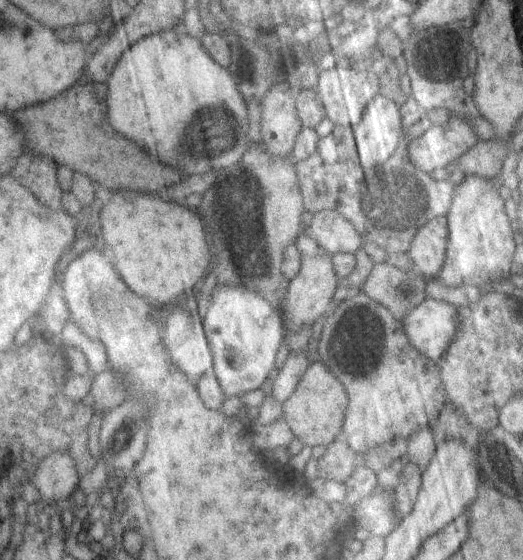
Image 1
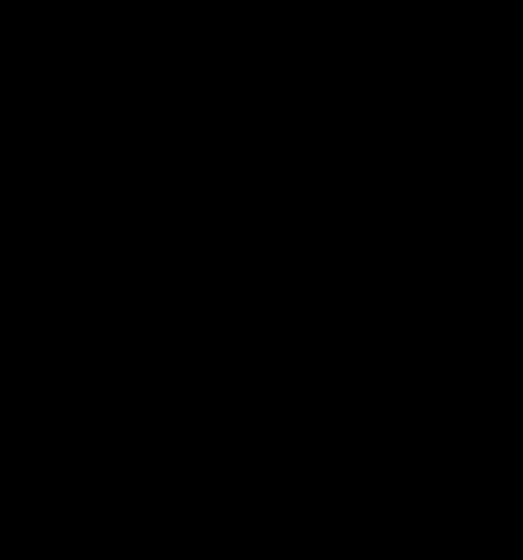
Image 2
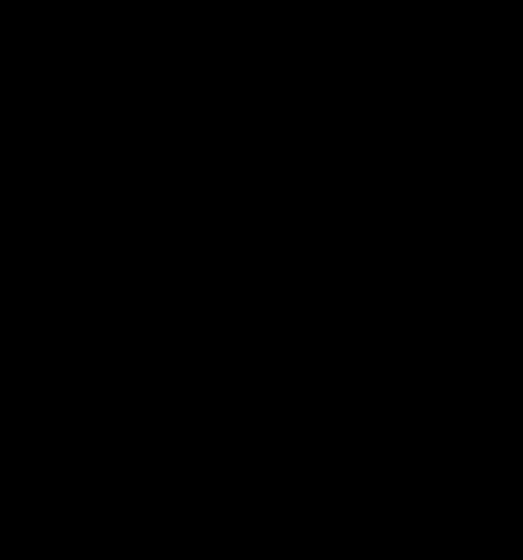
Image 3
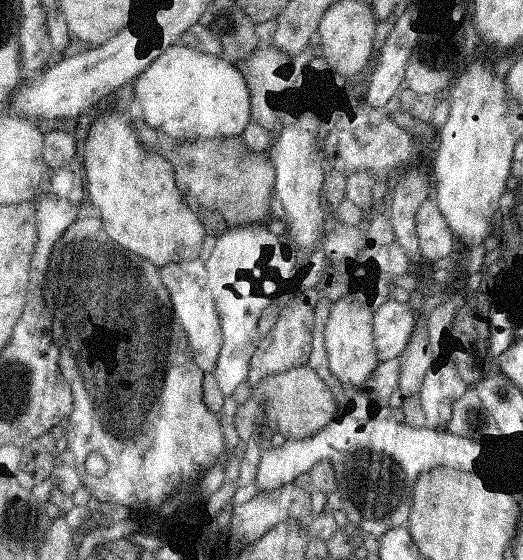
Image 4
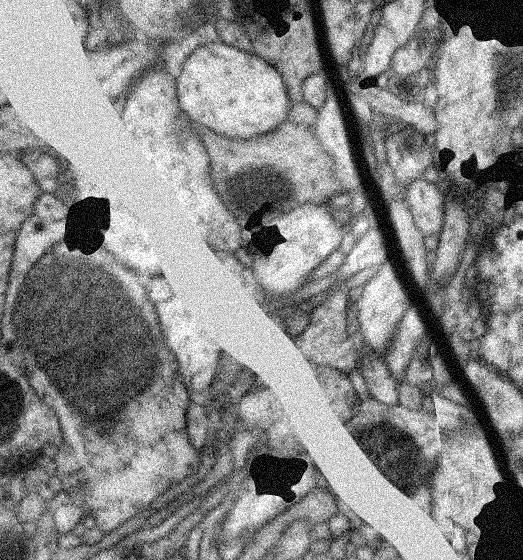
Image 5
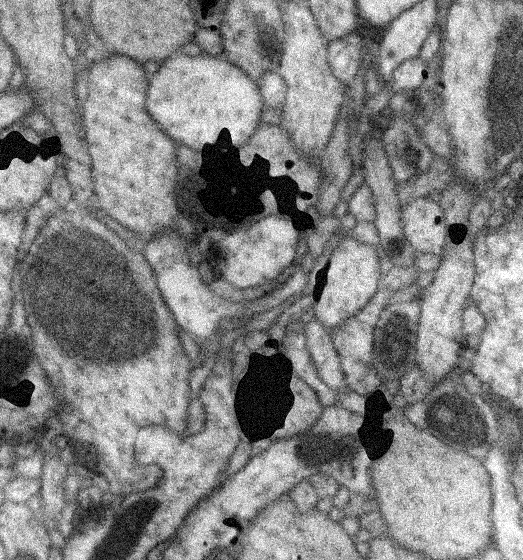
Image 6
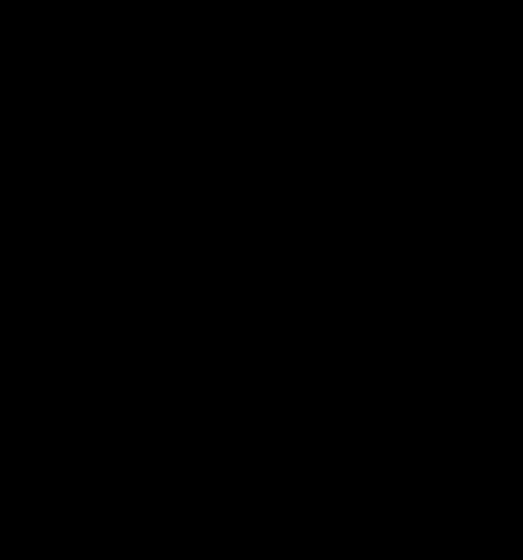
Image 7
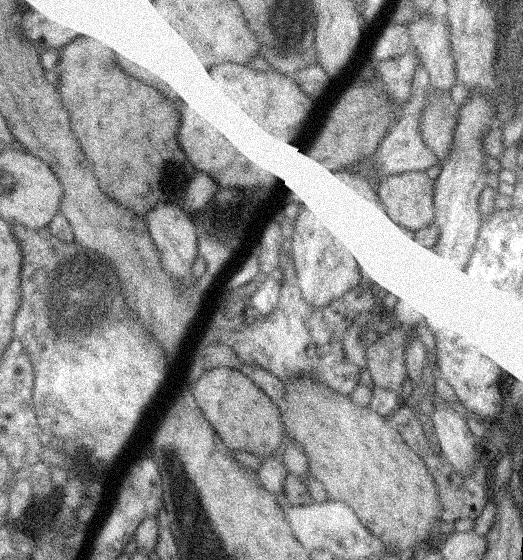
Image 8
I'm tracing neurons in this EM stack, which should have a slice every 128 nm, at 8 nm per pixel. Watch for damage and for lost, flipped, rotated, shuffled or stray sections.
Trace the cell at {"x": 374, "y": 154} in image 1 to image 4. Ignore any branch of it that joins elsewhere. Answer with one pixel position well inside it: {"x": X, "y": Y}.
{"x": 392, "y": 63}

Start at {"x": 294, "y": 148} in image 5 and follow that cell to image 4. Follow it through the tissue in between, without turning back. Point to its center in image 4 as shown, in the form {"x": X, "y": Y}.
{"x": 229, "y": 185}

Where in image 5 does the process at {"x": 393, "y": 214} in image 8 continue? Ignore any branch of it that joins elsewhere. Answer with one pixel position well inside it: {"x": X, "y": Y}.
{"x": 426, "y": 201}

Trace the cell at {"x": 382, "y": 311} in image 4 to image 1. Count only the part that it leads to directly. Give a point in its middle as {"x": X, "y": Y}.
{"x": 430, "y": 327}

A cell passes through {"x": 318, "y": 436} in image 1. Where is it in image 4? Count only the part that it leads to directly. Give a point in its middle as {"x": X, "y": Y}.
{"x": 301, "y": 404}

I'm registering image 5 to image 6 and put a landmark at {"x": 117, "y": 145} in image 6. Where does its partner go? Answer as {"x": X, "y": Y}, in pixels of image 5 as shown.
{"x": 151, "y": 137}

